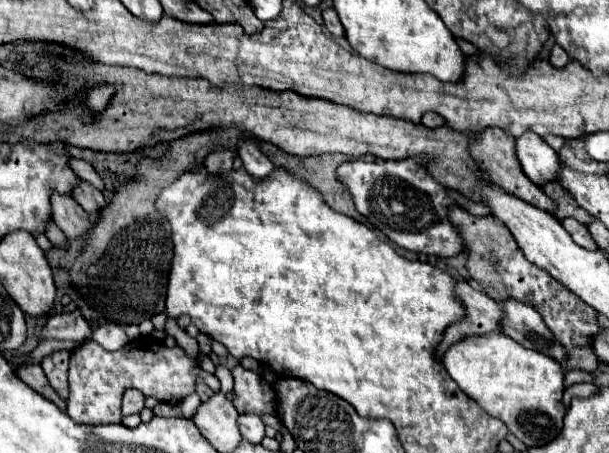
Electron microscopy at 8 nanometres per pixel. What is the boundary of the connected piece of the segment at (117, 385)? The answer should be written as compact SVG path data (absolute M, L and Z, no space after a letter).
M137 338L121 350L109 352L97 342L87 340L71 352L69 362L69 400L67 414L77 424L119 424L121 398L127 388L139 388L145 396L155 396L159 402L169 402L171 396L187 396L195 392L195 380L203 378L213 392L219 392L219 380L215 374L203 372L187 354L179 348L165 348L151 338Z

